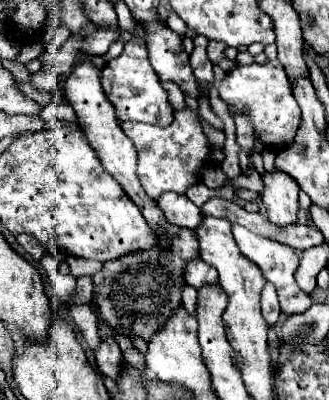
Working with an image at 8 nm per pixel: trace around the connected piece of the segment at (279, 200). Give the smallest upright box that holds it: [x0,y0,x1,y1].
[260,170,298,226]

